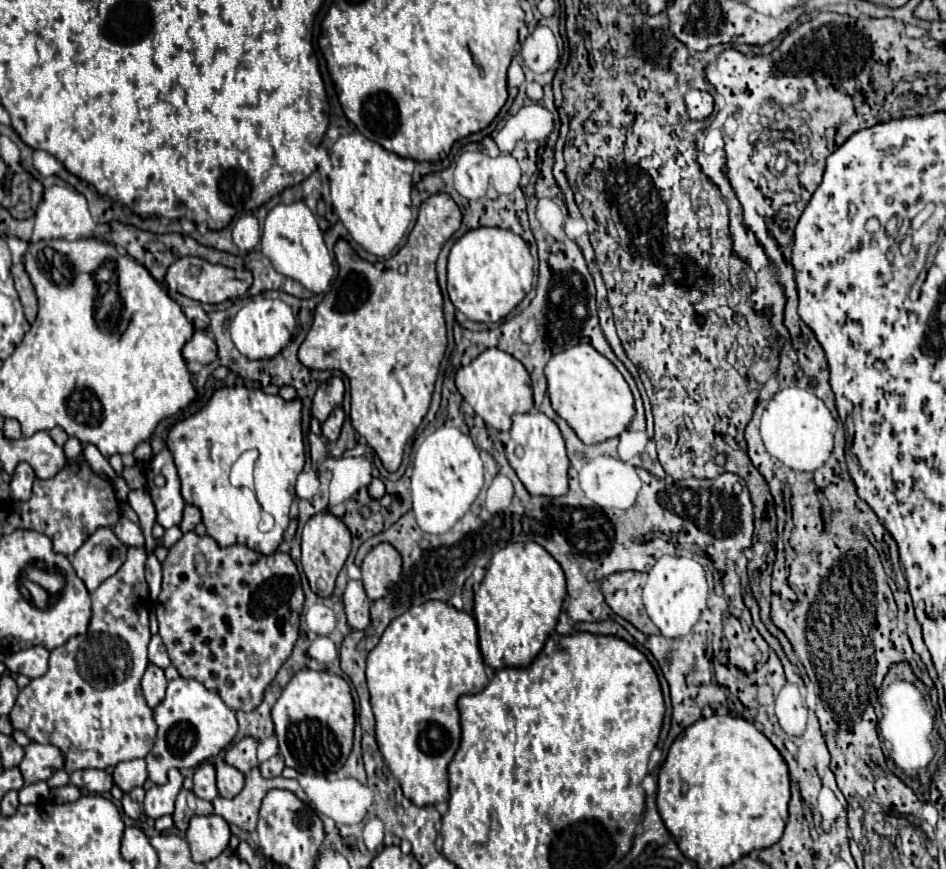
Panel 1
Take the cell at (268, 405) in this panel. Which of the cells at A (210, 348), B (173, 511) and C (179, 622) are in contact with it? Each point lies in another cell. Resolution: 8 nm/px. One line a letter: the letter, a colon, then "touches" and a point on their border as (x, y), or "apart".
A: apart
B: touches (177, 473)
C: touches (239, 544)

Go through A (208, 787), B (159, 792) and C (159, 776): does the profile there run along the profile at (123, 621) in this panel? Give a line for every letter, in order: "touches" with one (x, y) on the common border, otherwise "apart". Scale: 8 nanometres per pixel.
A: apart
B: apart
C: touches (155, 734)

